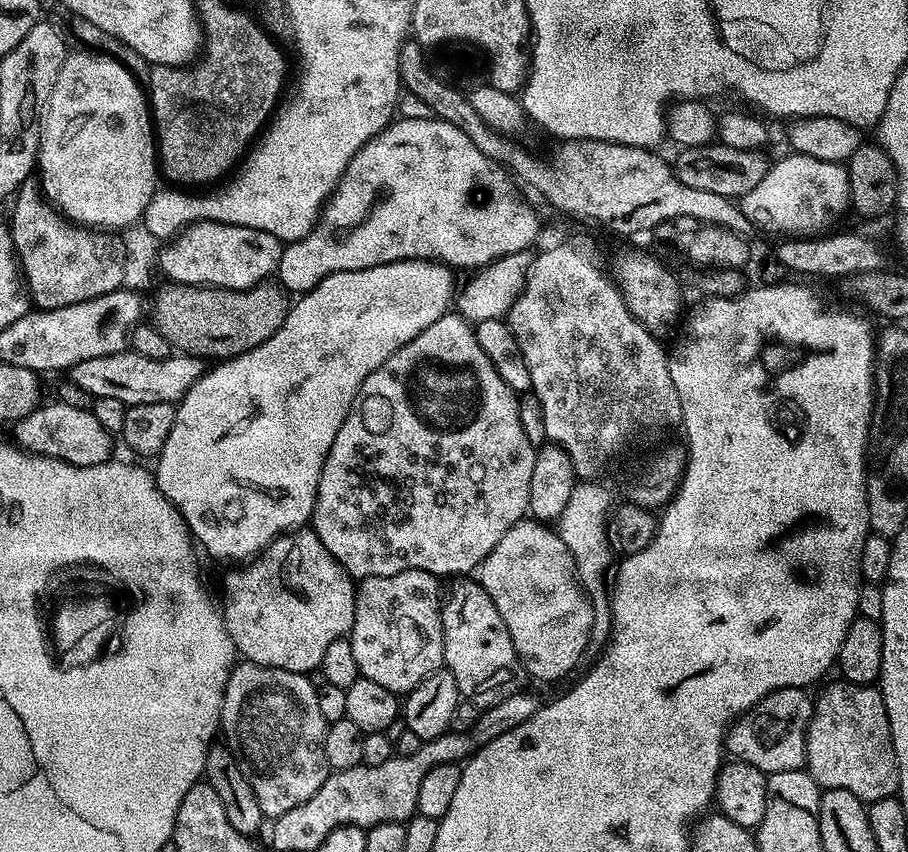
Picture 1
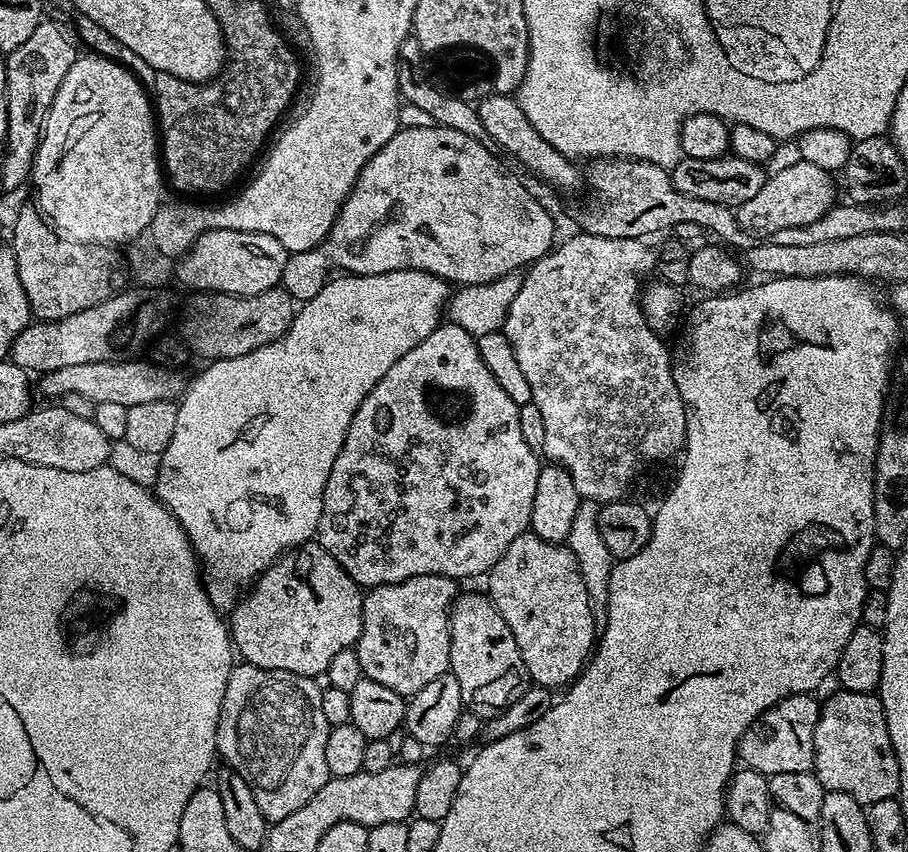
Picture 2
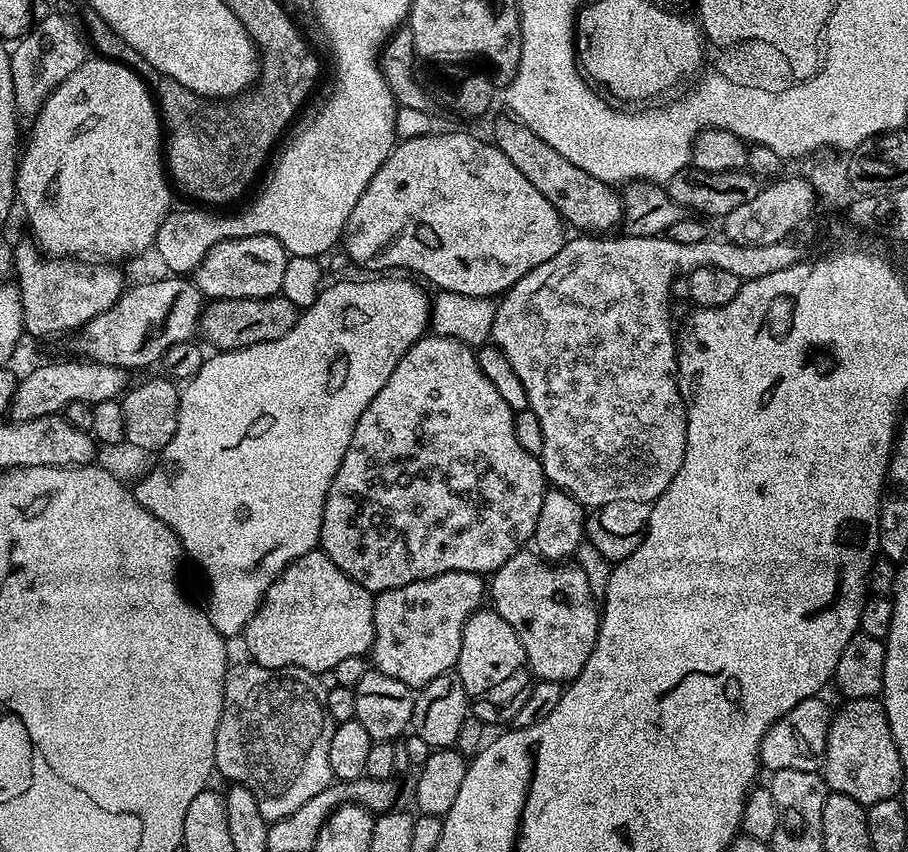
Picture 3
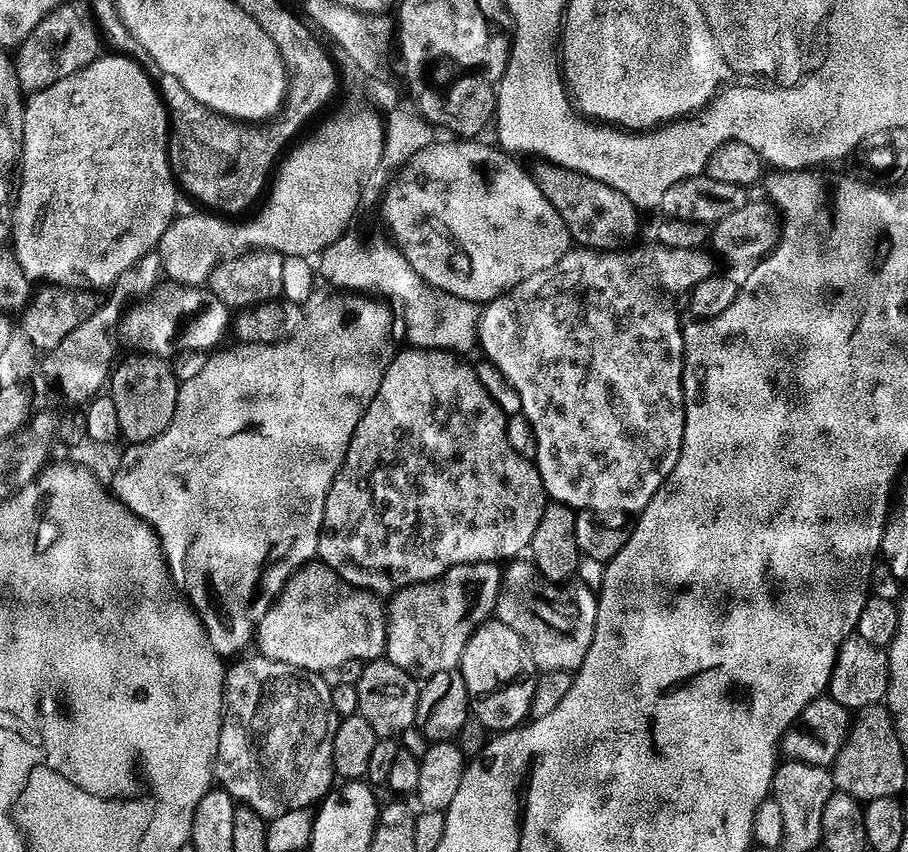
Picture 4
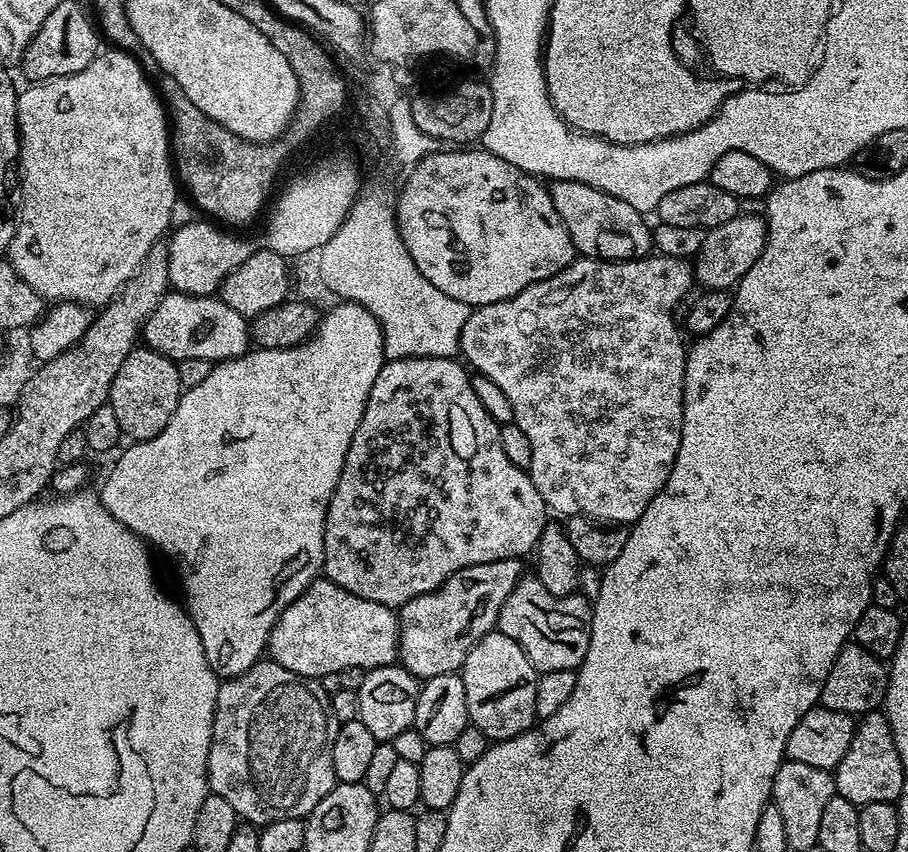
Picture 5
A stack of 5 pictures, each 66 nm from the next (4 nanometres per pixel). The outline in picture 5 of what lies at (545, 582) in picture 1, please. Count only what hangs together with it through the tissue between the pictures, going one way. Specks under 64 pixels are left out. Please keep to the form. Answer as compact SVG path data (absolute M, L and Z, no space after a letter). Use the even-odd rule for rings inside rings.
M525 575L502 606L498 630L522 646L537 673L579 669L586 658L592 630L592 604L583 599L587 600L580 594L556 597L535 575Z

